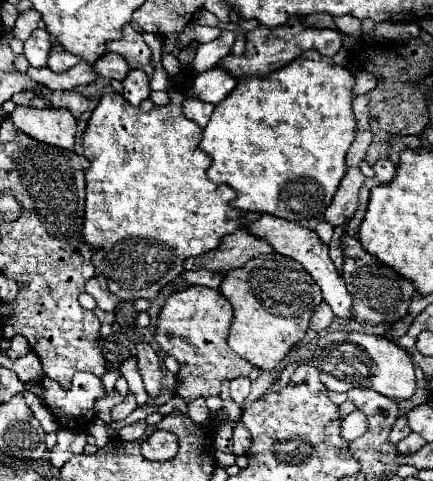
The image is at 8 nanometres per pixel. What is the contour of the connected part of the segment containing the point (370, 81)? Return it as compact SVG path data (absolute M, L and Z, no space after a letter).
M365 71L355 73L355 91L353 91L353 97L359 97L359 95L371 91L375 87L375 83L377 83L377 79L371 73L365 73Z

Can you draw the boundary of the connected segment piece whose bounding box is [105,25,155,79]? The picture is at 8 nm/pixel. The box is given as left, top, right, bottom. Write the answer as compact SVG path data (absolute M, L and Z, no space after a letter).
M131 25L123 27L123 37L119 41L109 41L105 47L111 53L119 53L131 69L141 69L147 73L149 79L153 77L155 65L151 61L151 57L153 57L151 49L143 41L143 35L137 33Z

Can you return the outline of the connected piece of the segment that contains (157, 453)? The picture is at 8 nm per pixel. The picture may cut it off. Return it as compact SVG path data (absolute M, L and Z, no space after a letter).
M155 431L141 445L141 453L149 461L167 461L175 455L175 451L177 451L177 439L173 433L167 431Z

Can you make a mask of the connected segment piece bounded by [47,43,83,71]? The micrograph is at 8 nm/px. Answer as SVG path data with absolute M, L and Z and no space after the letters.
M55 43L51 47L51 55L49 55L47 67L51 67L53 71L67 71L67 69L71 69L73 65L77 65L81 61L83 61L81 57L75 57L73 53L69 53L61 43Z

